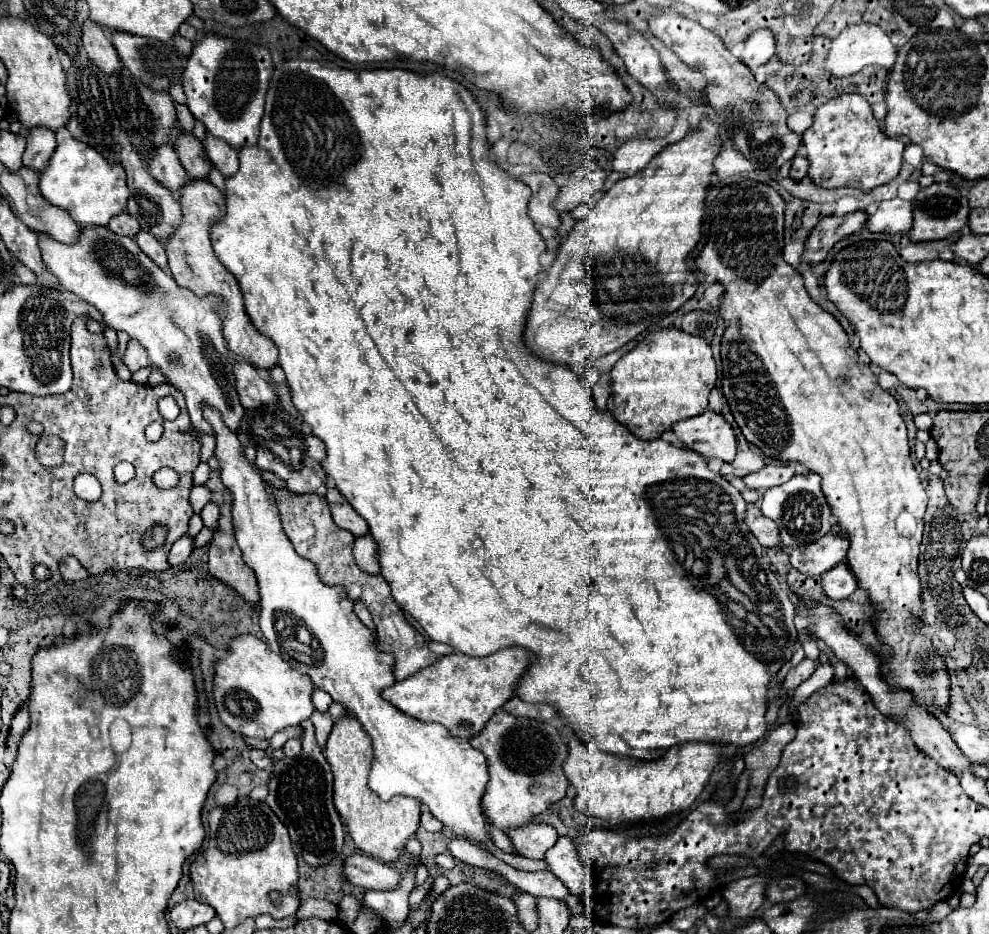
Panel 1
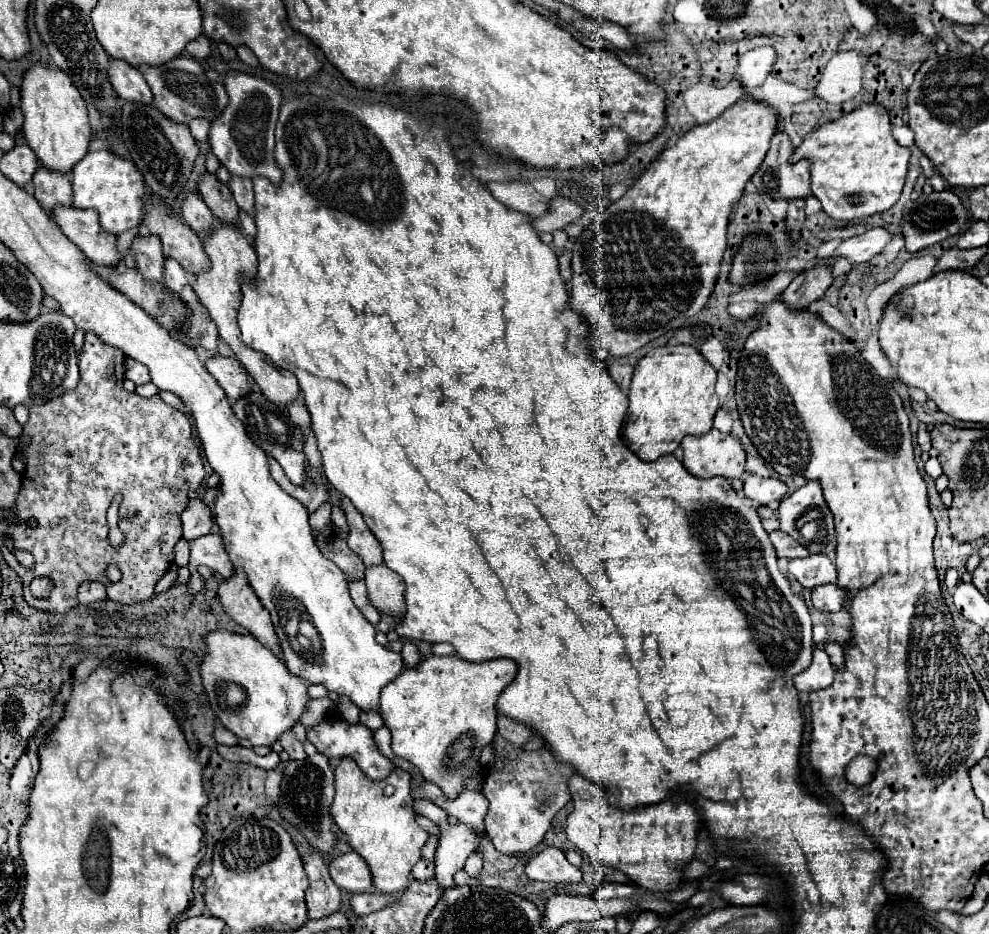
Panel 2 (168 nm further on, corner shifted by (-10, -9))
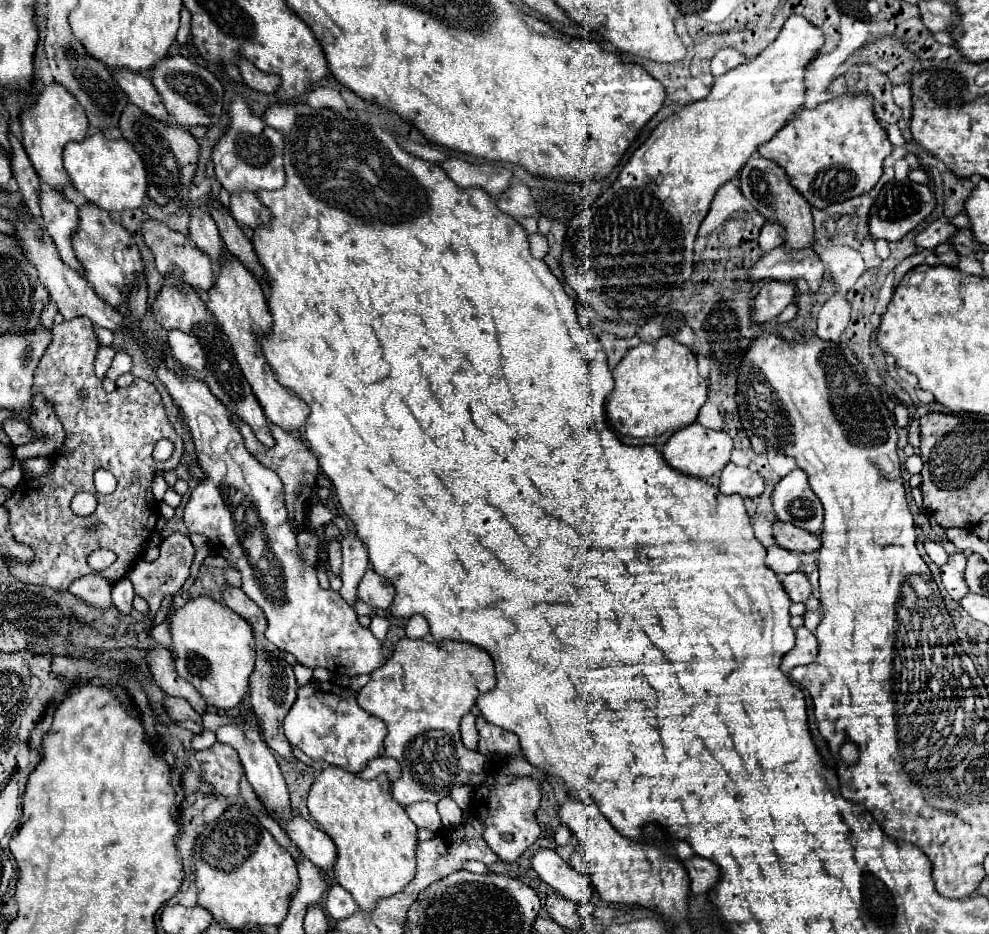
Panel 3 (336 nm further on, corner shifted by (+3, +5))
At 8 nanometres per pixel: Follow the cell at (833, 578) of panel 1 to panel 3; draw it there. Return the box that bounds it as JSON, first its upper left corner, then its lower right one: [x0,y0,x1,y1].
[781,571,811,601]

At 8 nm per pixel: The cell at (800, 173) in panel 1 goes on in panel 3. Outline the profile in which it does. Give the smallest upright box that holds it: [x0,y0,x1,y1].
[759,223,785,253]

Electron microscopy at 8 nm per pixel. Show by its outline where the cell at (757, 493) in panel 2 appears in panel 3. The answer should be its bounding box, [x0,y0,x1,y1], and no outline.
[719,463,763,497]

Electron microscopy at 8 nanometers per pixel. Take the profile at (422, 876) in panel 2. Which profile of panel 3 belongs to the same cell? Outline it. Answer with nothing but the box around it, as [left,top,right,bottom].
[407,803,443,833]

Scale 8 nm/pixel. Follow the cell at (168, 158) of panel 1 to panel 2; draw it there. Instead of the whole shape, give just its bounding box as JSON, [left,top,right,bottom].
[182,191,214,235]

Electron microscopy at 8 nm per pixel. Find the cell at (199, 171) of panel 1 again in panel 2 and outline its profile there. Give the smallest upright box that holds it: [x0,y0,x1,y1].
[198,171,238,223]

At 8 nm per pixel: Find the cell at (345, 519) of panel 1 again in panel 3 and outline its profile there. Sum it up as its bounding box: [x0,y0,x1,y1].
[341,535,369,605]

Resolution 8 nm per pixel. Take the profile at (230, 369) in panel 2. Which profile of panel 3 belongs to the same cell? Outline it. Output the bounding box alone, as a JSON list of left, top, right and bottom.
[167,329,205,371]

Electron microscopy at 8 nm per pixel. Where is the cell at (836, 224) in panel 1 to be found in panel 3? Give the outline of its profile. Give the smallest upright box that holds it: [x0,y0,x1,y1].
[751,281,795,323]

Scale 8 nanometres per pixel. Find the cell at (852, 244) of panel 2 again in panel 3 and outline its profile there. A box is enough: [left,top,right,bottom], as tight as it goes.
[745,247,823,293]

